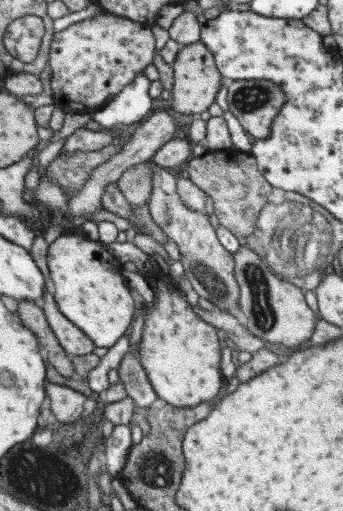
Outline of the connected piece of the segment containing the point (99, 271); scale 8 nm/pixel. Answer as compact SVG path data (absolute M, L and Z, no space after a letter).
M60 235L48 244L46 252L46 265L48 276L53 284L53 298L58 311L75 326L79 327L97 348L113 346L127 326L133 323L133 300L129 295L129 288L121 272L120 263L110 252L107 252L98 242L81 238L77 235Z

